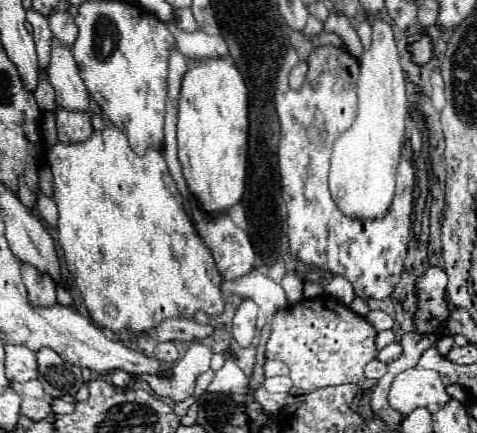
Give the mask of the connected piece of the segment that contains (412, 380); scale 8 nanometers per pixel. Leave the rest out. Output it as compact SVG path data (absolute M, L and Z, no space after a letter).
M410 368L400 372L390 388L388 394L388 402L394 410L398 410L400 414L408 416L414 408L426 408L430 414L436 414L442 408L442 380L440 374L436 370L418 370L418 368Z

